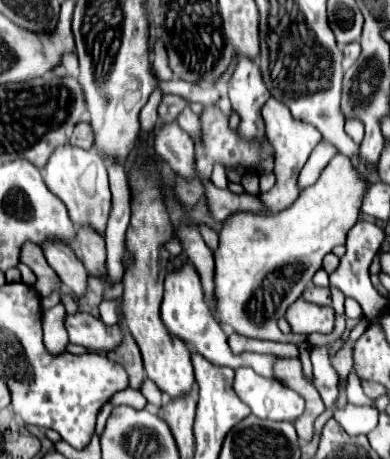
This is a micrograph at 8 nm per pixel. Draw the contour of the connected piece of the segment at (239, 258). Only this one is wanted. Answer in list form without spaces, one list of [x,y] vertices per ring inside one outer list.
[[[334,155],[332,161],[322,171],[320,179],[300,191],[298,199],[278,213],[256,215],[248,211],[232,213],[220,229],[220,245],[214,251],[216,257],[216,315],[222,325],[234,327],[236,333],[268,341],[288,341],[288,335],[282,335],[276,321],[284,317],[288,305],[292,305],[302,291],[312,283],[314,273],[320,269],[322,259],[336,245],[344,243],[344,237],[360,217],[360,205],[368,189],[368,181],[356,171],[352,161],[344,155]]]

